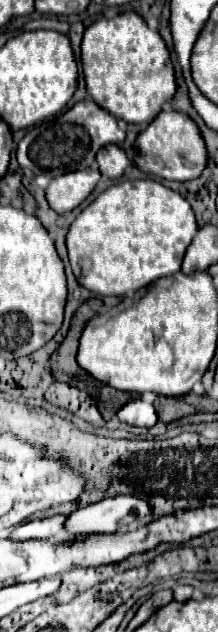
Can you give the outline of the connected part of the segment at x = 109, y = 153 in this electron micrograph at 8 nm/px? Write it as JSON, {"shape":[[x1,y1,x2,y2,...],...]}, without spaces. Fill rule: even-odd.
{"shape":[[106,145,104,149,100,149,100,153,96,155,96,161,98,161,100,173,110,179,122,177,126,167,130,167,130,159,126,151,118,145]]}

